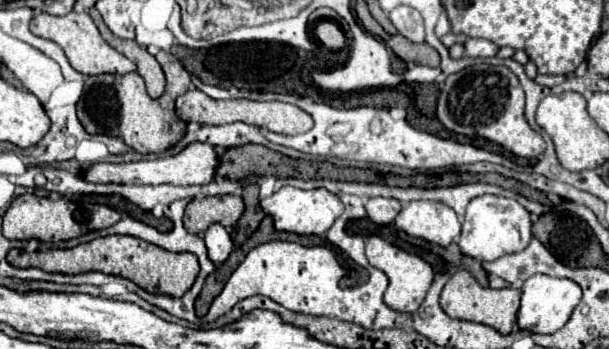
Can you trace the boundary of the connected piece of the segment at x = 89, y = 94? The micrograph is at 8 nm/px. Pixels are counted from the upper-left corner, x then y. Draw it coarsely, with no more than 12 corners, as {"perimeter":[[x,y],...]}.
{"perimeter":[[159,51],[163,101],[139,73],[85,77],[77,115],[87,133],[145,155],[181,141],[175,99],[191,77]]}

